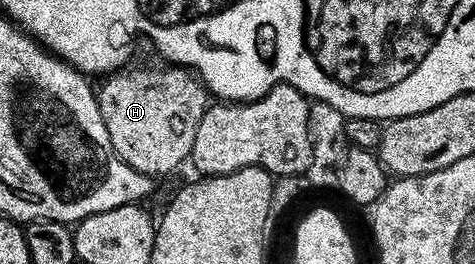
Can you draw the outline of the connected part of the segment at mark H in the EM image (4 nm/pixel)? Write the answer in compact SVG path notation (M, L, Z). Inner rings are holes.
M174 65L163 67L135 67L120 69L104 78L97 87L103 128L109 132L109 141L125 165L152 177L167 175L186 164L191 157L193 137L197 137L197 125L209 106L209 92L188 68Z

